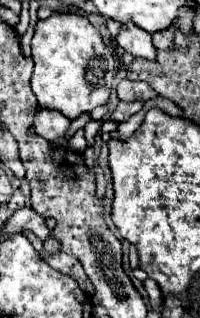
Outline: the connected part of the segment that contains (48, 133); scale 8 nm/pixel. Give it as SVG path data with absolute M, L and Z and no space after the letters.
M40 109L36 119L34 119L34 129L40 137L54 141L54 139L64 139L70 127L70 119L60 115L58 111L50 111L50 109Z

